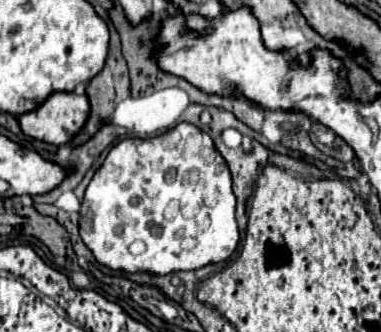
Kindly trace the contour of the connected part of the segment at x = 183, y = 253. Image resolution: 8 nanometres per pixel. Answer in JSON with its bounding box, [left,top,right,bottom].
[80,123,240,275]

